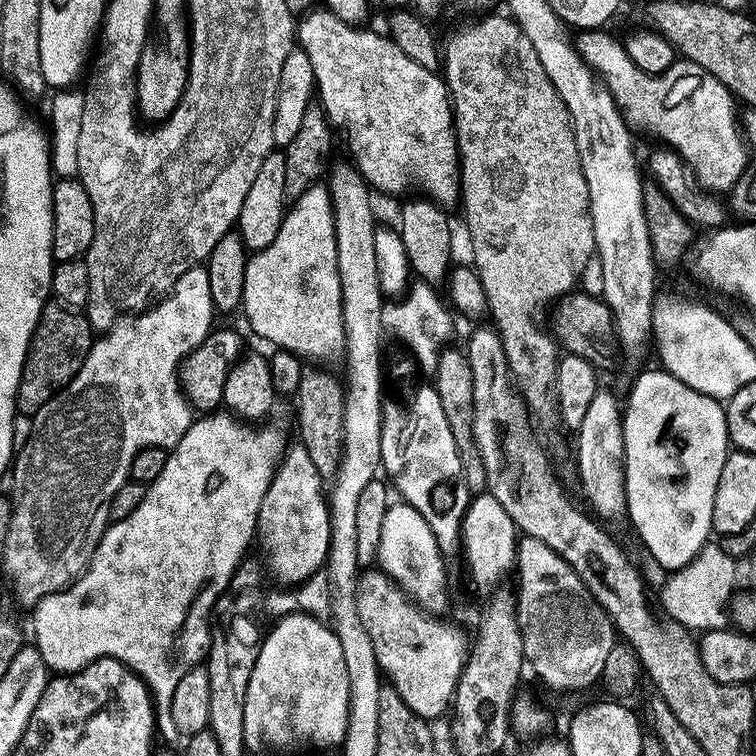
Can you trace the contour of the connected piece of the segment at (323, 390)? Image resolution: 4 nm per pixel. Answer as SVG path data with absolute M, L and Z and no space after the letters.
M316 366L304 369L296 395L300 442L308 449L311 461L326 482L333 481L339 475L340 463L343 460L345 424L346 390L341 379L339 382L330 372L333 371Z

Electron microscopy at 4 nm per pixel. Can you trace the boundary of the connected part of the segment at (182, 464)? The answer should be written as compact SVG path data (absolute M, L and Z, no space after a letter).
M231 414L220 415L205 415L196 425L193 423L189 427L188 433L182 438L180 445L169 455L172 457L169 458L168 465L161 470L156 485L148 492L148 497L133 510L132 516L126 517L125 520L118 521L119 519L117 519L104 533L100 544L96 547L96 553L88 571L71 588L65 588L62 592L55 592L54 595L47 596L34 608L34 612L36 612L34 644L44 655L44 664L48 669L56 674L75 674L96 660L121 660L126 667L131 668L137 676L144 679L149 692L152 693L155 703L158 705L159 715L164 718L172 715L172 699L178 690L178 682L182 682L182 678L186 678L186 674L193 668L201 667L209 655L214 627L212 611L215 610L216 603L223 598L224 591L233 587L233 580L248 556L246 555L248 547L251 546L252 539L257 539L262 502L270 490L272 479L276 477L276 469L280 467L280 461L283 460L286 451L282 433L251 432L248 429L251 427L237 417Z

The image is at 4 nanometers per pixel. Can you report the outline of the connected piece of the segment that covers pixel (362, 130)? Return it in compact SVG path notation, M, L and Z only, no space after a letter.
M327 10L309 11L299 21L298 44L310 58L310 66L314 66L318 104L324 109L333 129L344 128L358 171L376 192L400 196L413 184L421 188L424 191L421 193L433 204L452 210L455 204L457 207L461 203L462 189L456 118L447 79L418 66L414 58L406 58L406 54L402 54L400 47L387 35L364 31L368 30L342 22L342 18Z

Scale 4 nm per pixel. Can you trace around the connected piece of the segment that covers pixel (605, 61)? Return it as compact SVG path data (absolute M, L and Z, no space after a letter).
M584 30L575 41L585 65L602 81L614 98L616 107L623 112L629 128L637 133L649 132L661 140L688 165L701 189L712 194L731 193L736 184L749 171L748 152L742 120L737 114L738 101L732 91L714 74L702 66L683 58L661 76L638 70L630 58L627 47L604 30Z

